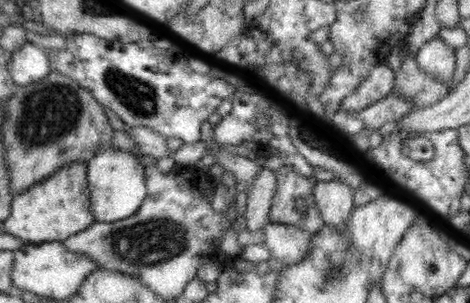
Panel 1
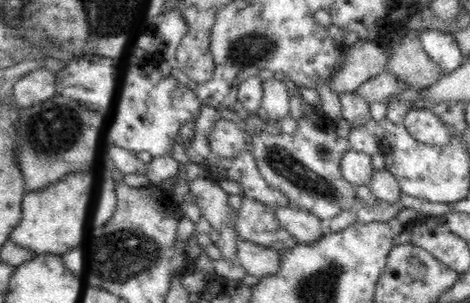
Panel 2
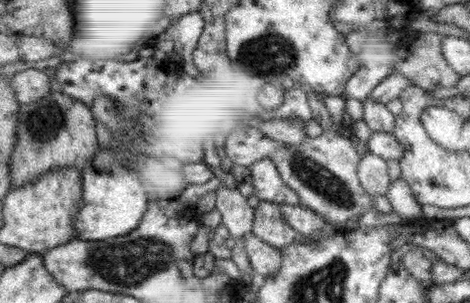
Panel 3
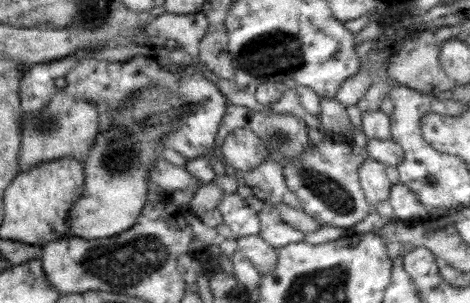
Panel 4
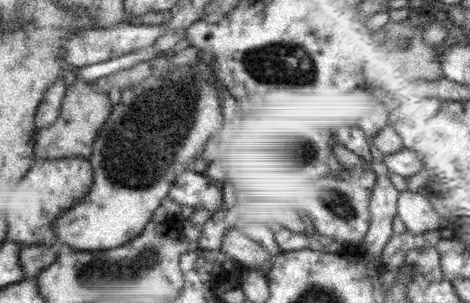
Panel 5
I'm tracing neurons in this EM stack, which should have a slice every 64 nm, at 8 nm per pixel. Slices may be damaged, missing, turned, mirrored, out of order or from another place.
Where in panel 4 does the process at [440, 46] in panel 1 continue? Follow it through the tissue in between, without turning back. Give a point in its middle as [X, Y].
[457, 60]

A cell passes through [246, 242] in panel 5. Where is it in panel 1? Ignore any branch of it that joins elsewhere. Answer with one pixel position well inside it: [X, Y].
[289, 246]

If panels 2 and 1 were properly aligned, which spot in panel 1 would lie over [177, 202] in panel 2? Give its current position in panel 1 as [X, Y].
[210, 185]

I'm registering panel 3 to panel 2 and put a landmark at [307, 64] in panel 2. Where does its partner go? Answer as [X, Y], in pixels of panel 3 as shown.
[322, 68]

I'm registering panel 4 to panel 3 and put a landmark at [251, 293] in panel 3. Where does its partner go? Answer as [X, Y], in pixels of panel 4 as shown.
[252, 293]

